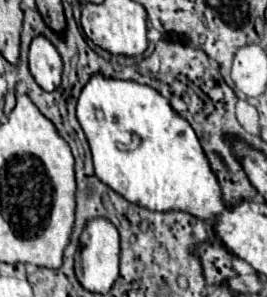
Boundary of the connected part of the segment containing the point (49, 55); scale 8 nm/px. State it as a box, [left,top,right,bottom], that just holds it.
[30,36,62,92]

